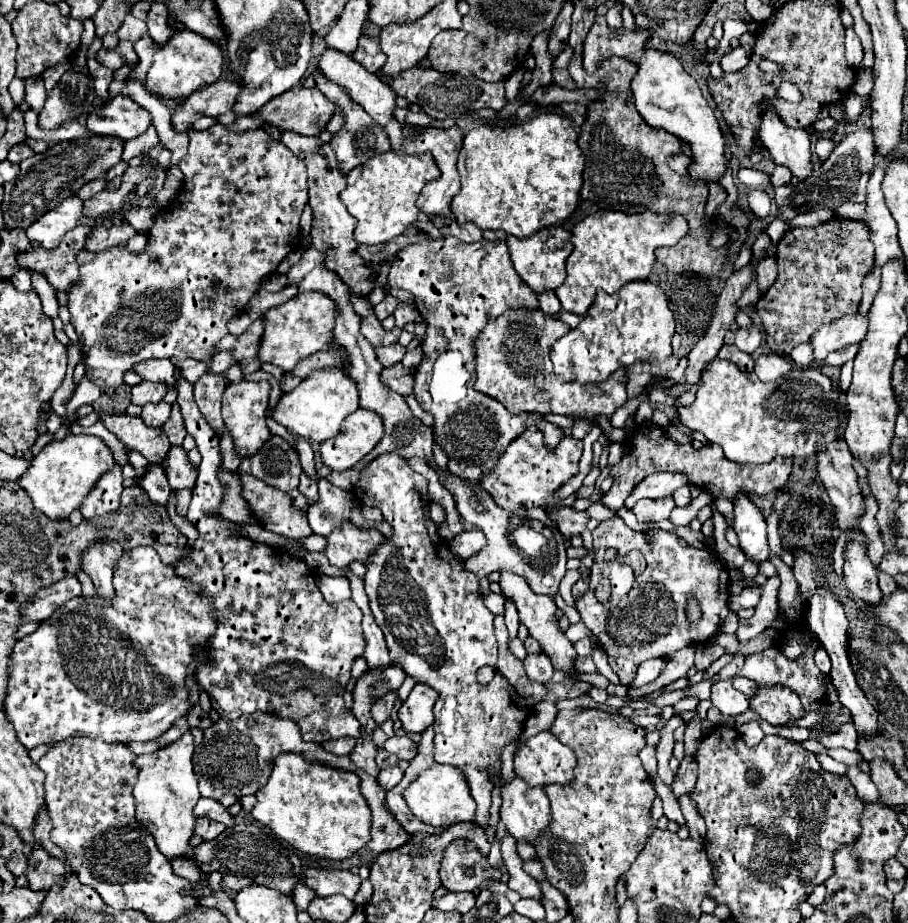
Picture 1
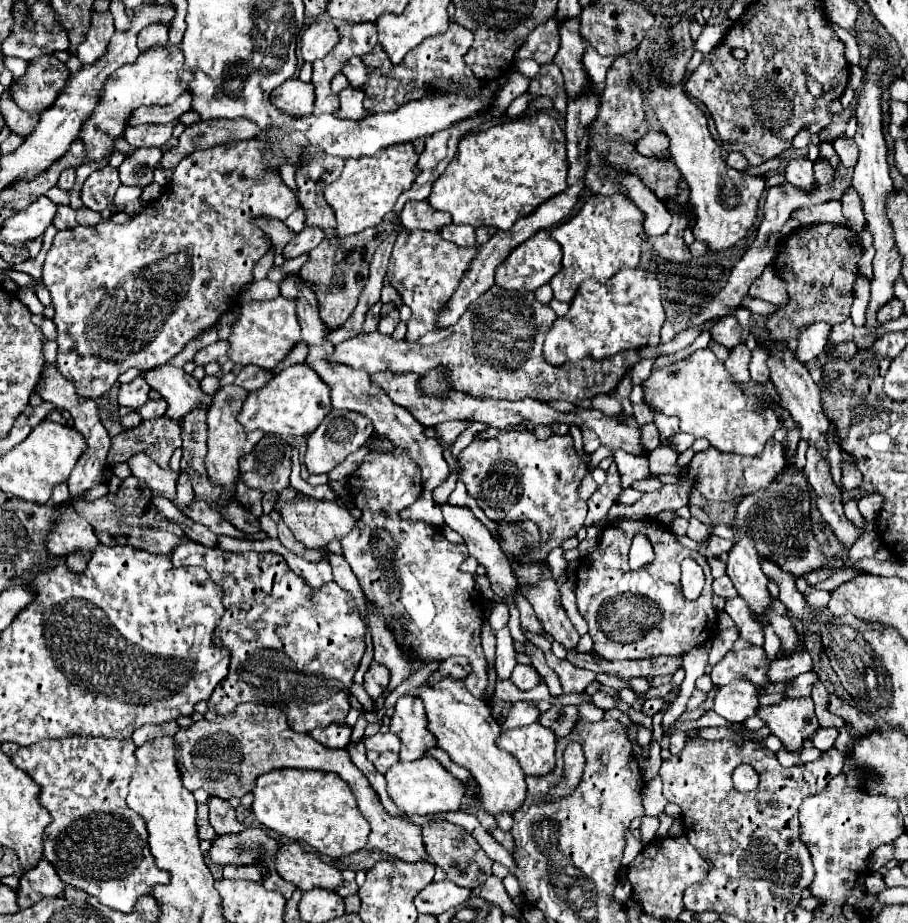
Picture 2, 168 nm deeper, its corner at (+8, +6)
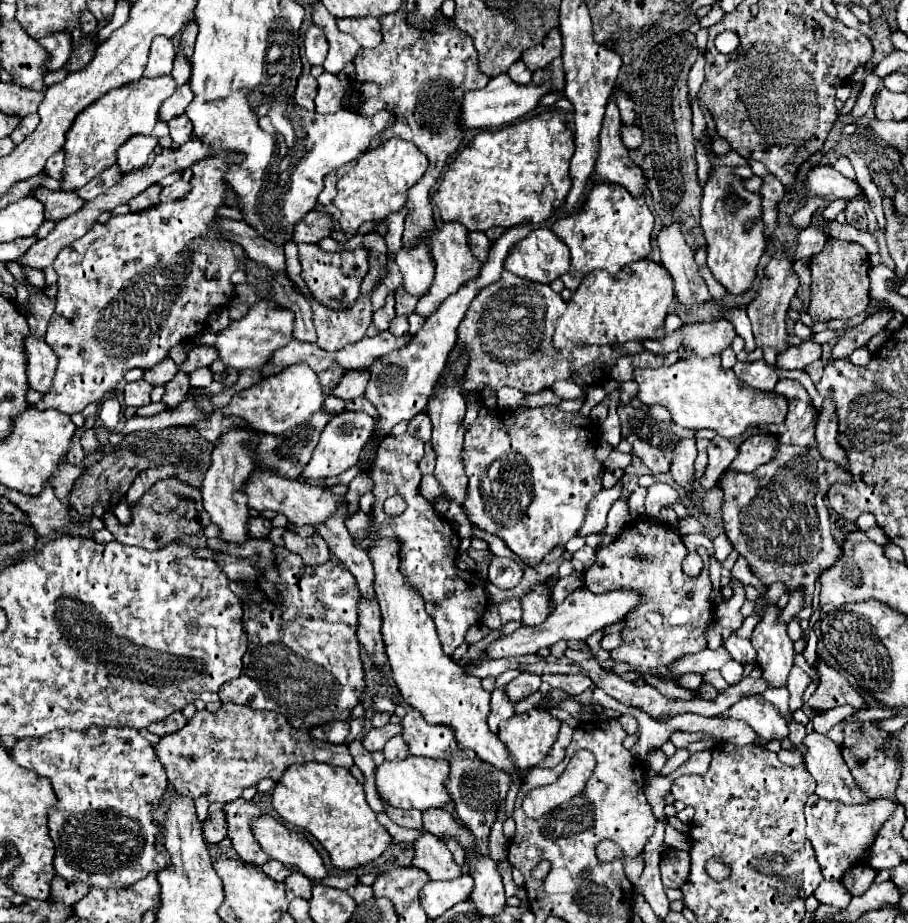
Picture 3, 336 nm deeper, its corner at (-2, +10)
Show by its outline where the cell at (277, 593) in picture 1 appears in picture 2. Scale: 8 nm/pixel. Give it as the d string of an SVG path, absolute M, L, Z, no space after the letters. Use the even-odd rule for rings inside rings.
M186 538L170 556L172 564L202 566L214 584L224 592L224 616L216 626L216 638L230 650L232 662L228 676L214 688L208 710L214 714L230 714L238 704L256 702L264 706L276 706L286 712L288 724L294 732L312 732L314 728L326 728L330 724L346 724L346 714L350 708L348 694L350 682L364 656L364 624L360 620L354 598L336 582L313 589L288 566L280 554L266 552L224 552L218 548L202 546ZM256 646L274 648L278 654L258 654Z

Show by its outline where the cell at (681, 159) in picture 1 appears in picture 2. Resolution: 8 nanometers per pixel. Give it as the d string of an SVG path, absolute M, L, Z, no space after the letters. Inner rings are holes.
M650 130L642 140L638 140L636 148L642 156L658 156L668 150L668 138L662 132Z

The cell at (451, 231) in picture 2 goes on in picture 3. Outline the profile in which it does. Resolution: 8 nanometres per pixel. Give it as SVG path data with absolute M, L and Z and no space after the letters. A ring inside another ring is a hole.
M484 232L470 234L468 242L470 242L472 254L476 254L476 258L478 258L480 262L486 262L486 260L488 260L488 252L490 252L490 248L492 248L492 242L486 238L486 234L484 234Z

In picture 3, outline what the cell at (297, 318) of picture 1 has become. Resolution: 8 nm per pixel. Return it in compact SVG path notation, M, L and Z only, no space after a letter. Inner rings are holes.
M262 302L260 306L252 306L244 318L232 320L228 328L218 332L218 338L214 342L218 358L224 362L224 366L234 370L258 370L260 366L264 366L264 362L268 362L272 352L294 340L292 322L292 310L278 308L274 302Z

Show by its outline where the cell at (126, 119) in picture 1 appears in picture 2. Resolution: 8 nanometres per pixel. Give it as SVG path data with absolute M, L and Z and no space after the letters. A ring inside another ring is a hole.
M186 92L178 102L166 104L166 106L140 106L130 114L130 120L126 122L128 126L138 126L138 124L164 124L170 120L176 120L180 114L188 112L192 106L192 94Z

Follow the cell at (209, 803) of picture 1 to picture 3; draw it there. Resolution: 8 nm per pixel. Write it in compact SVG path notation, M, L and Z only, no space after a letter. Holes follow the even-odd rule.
M236 798L228 804L224 804L226 818L228 818L228 838L232 840L232 848L238 852L238 856L246 862L254 862L258 866L270 862L272 858L260 850L256 844L252 830L250 830L250 820L252 816L260 814L260 808L252 800Z

